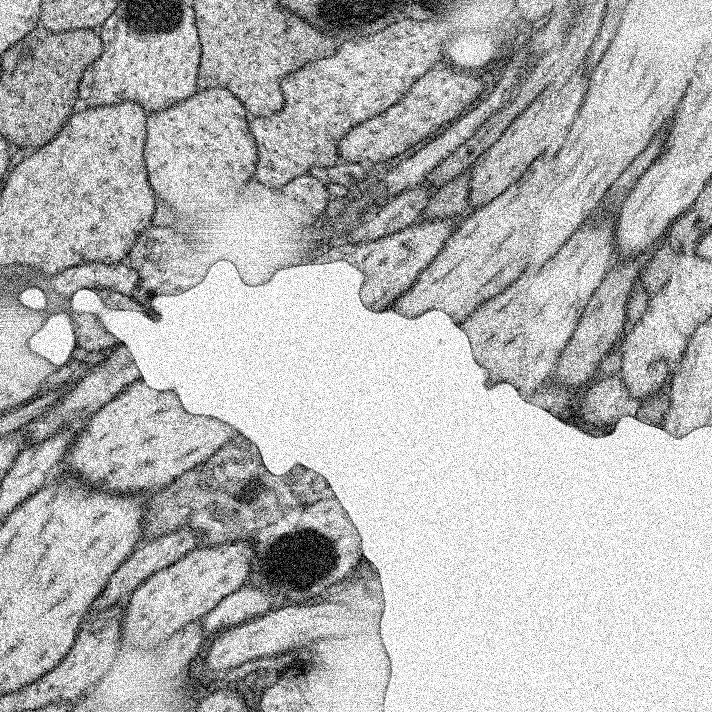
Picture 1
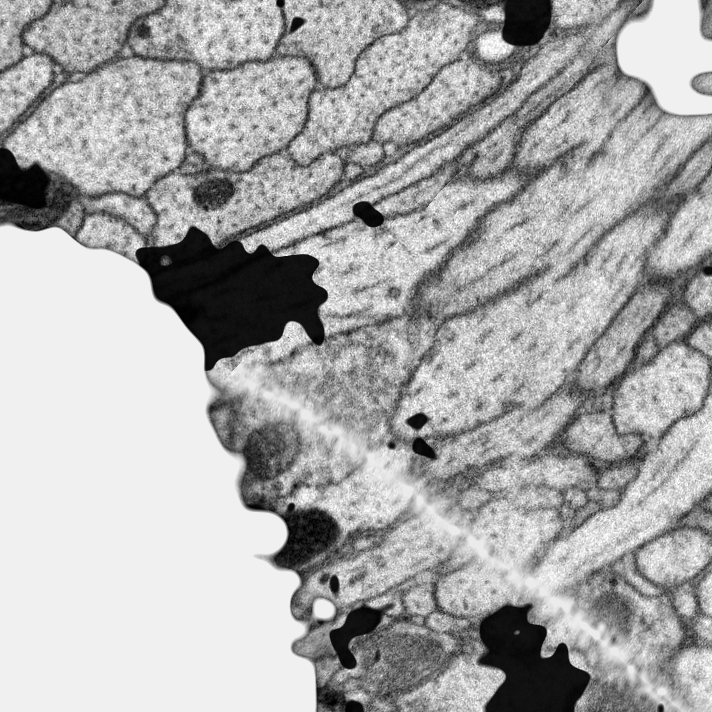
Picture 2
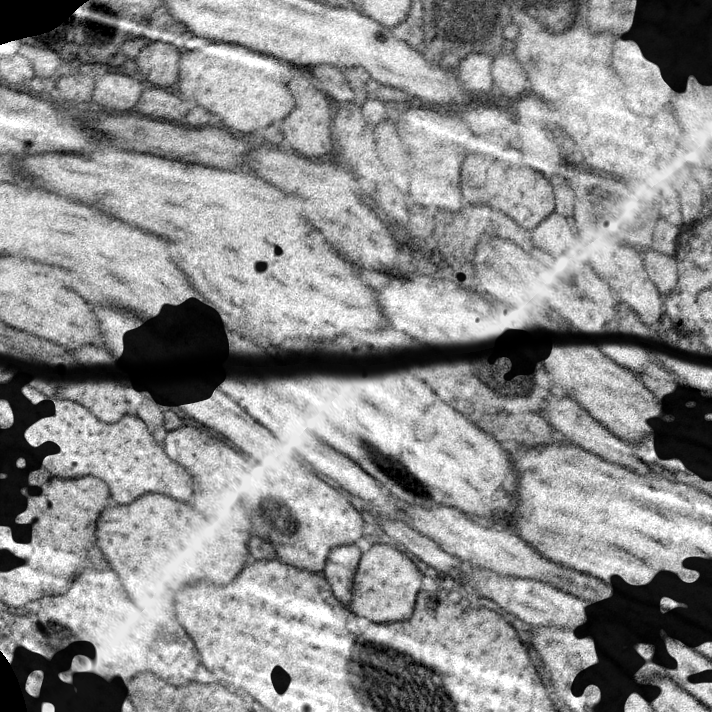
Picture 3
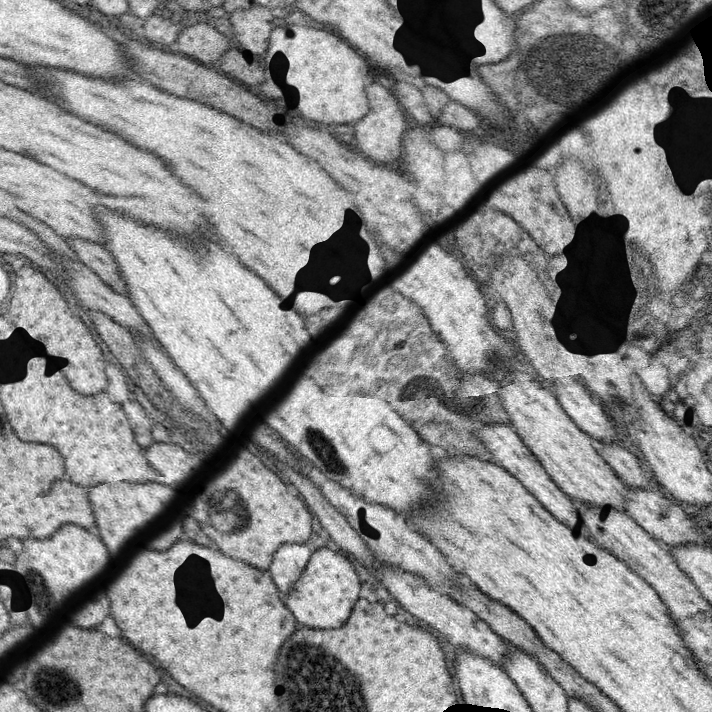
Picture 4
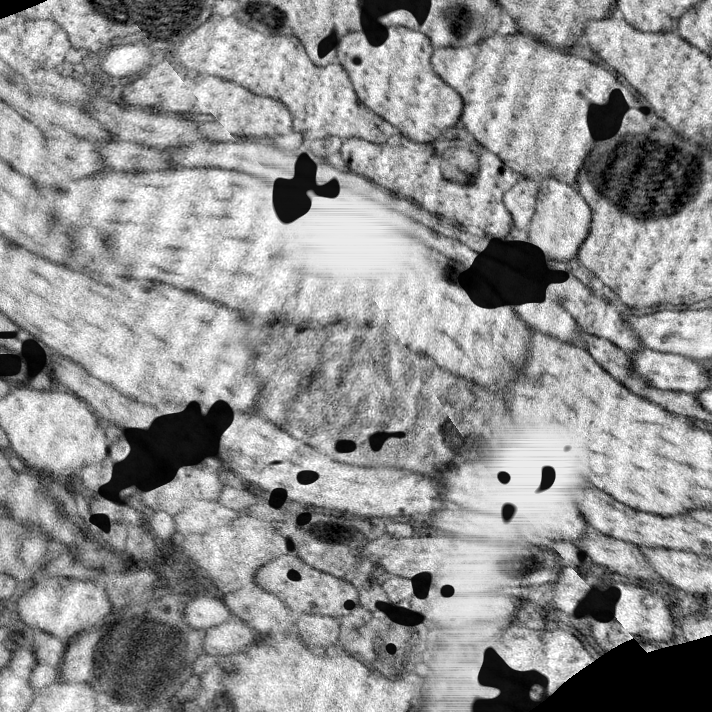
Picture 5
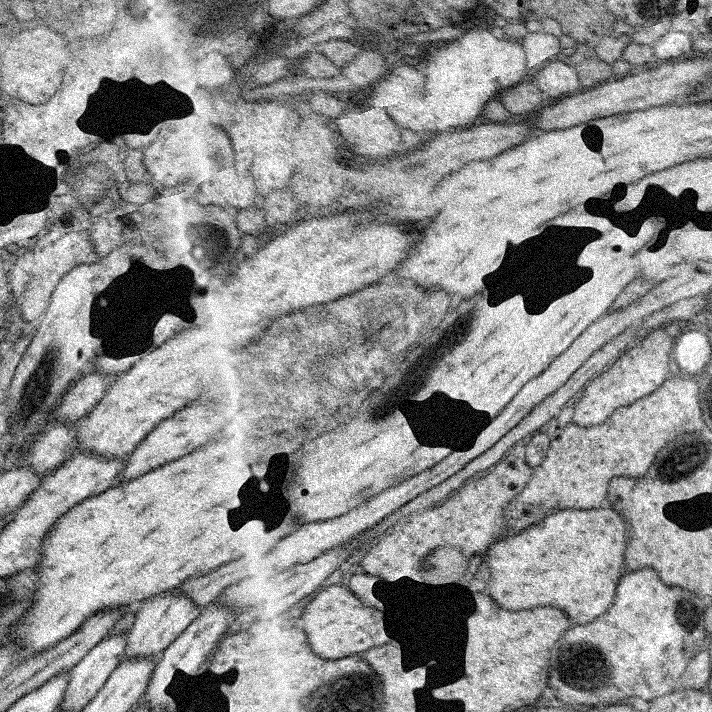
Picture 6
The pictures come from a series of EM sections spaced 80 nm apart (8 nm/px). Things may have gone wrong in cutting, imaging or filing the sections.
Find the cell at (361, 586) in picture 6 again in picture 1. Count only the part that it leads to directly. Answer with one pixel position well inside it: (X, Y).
(76, 279)

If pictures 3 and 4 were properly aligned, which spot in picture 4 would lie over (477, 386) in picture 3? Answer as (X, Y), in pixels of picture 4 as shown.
(439, 409)

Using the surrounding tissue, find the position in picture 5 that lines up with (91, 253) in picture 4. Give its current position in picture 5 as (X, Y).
(144, 165)

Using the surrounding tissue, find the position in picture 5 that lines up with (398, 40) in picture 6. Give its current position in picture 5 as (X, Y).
(71, 504)

